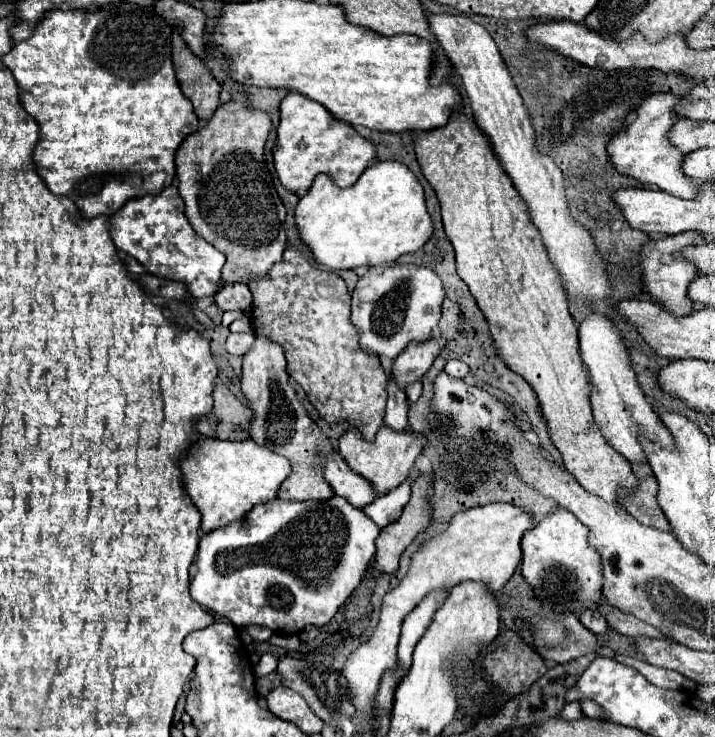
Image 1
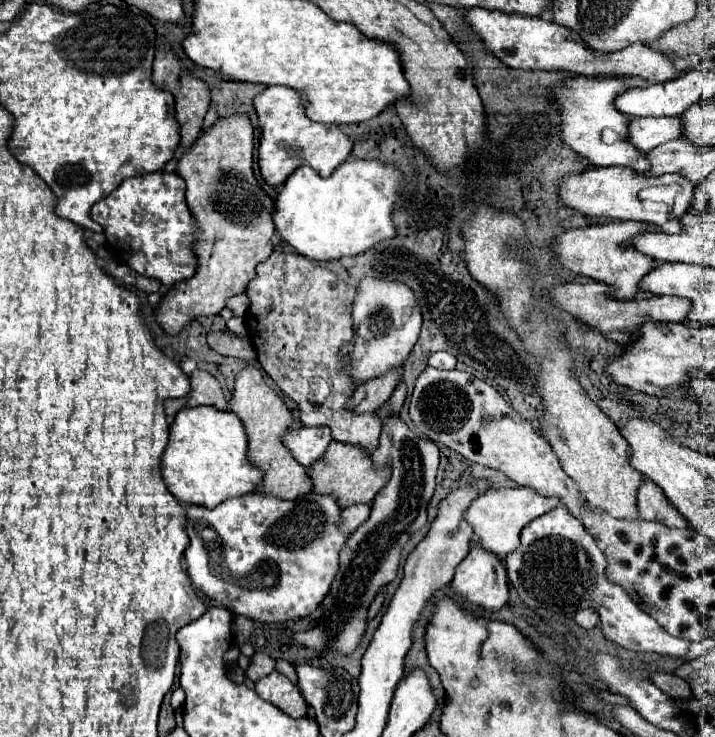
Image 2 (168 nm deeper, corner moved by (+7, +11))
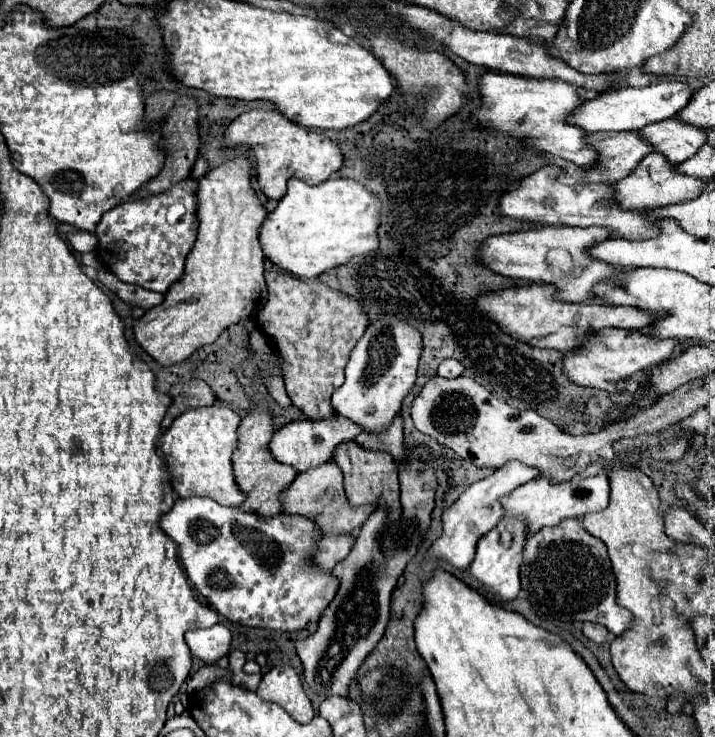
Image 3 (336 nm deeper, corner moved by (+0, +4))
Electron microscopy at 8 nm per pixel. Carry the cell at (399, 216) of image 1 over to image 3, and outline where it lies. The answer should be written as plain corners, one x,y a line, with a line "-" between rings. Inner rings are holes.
333,177
315,187
309,187
301,179
289,179
285,197
279,201
275,211
271,211
265,217
259,229
259,241
265,257
273,265
281,267
283,271
289,271
295,277
313,279
337,265
347,263
347,259
355,255
375,251
375,247
379,247
379,237
375,235
377,227
379,227
379,201
375,199
375,195
371,195
367,189
363,189
363,185
355,183
353,179

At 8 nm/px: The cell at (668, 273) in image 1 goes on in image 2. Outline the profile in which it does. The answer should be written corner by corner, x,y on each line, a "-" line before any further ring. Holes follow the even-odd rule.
604,222
584,230
564,232
552,246
552,250
568,270
608,284
612,288
612,296
616,296
618,300
634,300
642,292
642,278
658,264
652,256
638,252
632,244
638,234
644,234
648,230
652,230
652,226
646,222

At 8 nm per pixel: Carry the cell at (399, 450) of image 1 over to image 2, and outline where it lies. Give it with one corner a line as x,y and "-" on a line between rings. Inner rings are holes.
336,440
330,442
322,462
312,466
308,472
314,482
314,492
336,496
342,508
346,508
348,504
372,502
374,496
384,488
384,482
390,480
390,466
388,464
382,468
376,468
368,450
364,450
362,446
356,446
356,444
342,444

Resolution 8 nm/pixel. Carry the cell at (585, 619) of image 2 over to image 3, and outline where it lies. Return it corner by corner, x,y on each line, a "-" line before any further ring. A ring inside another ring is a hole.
583,623
583,635
595,643
605,643
609,639
609,631
599,623

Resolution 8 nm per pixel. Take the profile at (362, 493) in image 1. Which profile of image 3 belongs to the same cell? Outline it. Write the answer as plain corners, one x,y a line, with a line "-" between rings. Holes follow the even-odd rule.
333,415
331,419
319,419
319,421
291,421
285,427
281,427
279,431
273,433
271,441
269,441
269,453
285,465
295,467
297,471
307,471
311,467
319,467
323,463
327,463
335,451
335,447
347,439
353,439
355,435
359,435
361,427
351,423
349,419
337,417

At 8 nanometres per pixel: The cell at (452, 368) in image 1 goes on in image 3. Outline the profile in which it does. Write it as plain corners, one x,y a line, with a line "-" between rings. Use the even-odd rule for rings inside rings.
445,359
441,365
439,365
439,375
441,377
459,377
463,373
463,365
457,361
457,359

